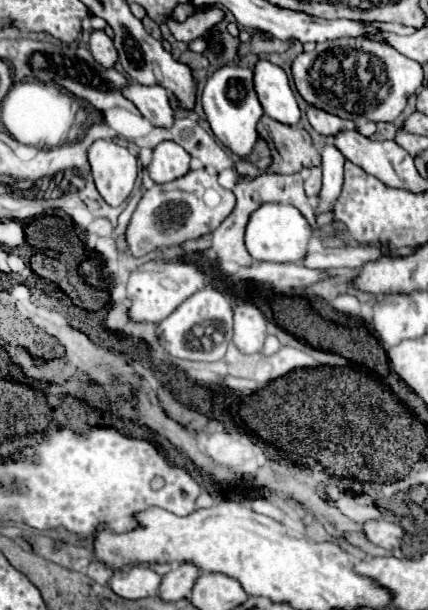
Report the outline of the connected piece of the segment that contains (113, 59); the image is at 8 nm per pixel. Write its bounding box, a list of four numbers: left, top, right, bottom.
[90,31,118,69]

